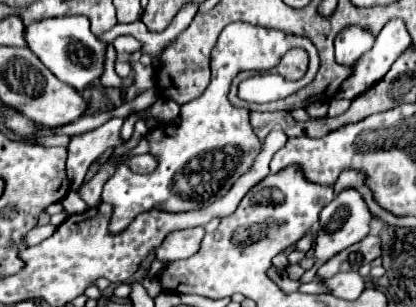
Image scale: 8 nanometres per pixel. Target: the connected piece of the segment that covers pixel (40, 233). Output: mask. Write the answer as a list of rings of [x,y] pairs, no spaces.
[[[41,225],[41,227],[35,227],[35,229],[31,229],[31,233],[27,233],[25,243],[27,243],[27,245],[37,245],[37,243],[45,241],[45,239],[47,239],[53,231],[55,231],[55,229],[53,229],[51,225]]]

